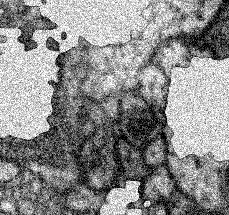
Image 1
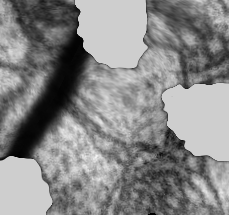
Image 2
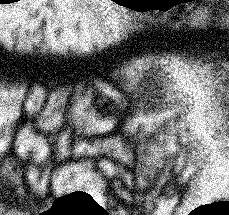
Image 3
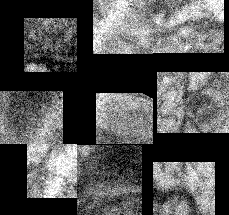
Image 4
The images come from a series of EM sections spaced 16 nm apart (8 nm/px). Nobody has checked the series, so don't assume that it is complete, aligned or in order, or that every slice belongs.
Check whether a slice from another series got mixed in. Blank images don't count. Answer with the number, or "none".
2

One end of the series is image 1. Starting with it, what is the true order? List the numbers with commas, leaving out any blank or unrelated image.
1, 3, 4

